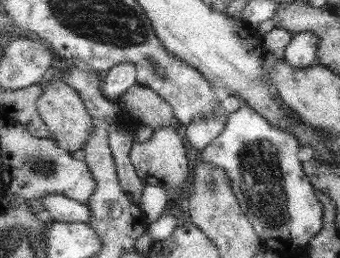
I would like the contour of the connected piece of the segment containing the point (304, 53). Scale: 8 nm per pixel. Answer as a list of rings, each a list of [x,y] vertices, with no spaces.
[[[302,31],[292,36],[282,53],[287,63],[294,68],[312,66],[318,63],[316,51],[318,37],[310,31]]]

